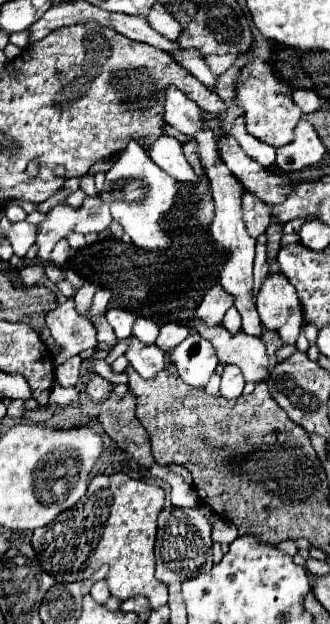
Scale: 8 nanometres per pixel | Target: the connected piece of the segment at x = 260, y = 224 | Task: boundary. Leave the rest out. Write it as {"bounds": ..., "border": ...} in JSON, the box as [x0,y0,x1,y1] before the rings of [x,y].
{"bounds":[242,191,272,239],"border":[[[244,191],[242,207],[244,207],[246,229],[256,239],[258,235],[262,235],[268,229],[268,225],[272,221],[272,209],[270,209],[270,205],[266,205],[260,197],[256,197],[250,191]]]}

